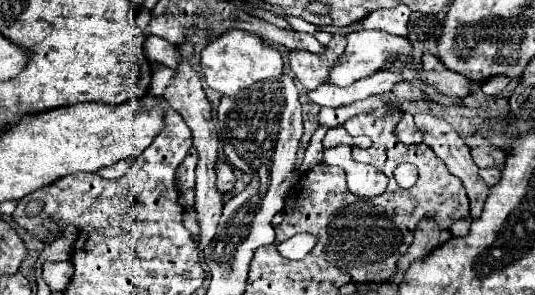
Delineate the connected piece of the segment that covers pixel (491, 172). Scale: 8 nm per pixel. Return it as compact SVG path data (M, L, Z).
M487 167L487 169L481 169L481 179L483 179L489 187L493 187L495 183L499 183L499 179L501 179L501 171L499 171L497 167Z

